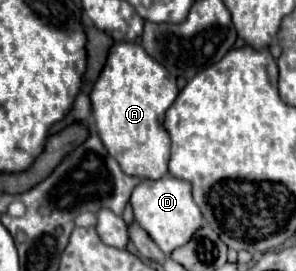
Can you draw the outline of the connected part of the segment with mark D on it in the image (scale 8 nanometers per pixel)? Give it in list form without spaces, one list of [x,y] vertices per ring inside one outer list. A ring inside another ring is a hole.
[[[164,176],[154,182],[140,182],[132,192],[130,204],[136,222],[148,232],[148,236],[158,244],[164,254],[170,254],[172,250],[184,246],[194,236],[194,232],[204,226],[204,216],[192,198],[192,186],[186,180],[174,176]]]

